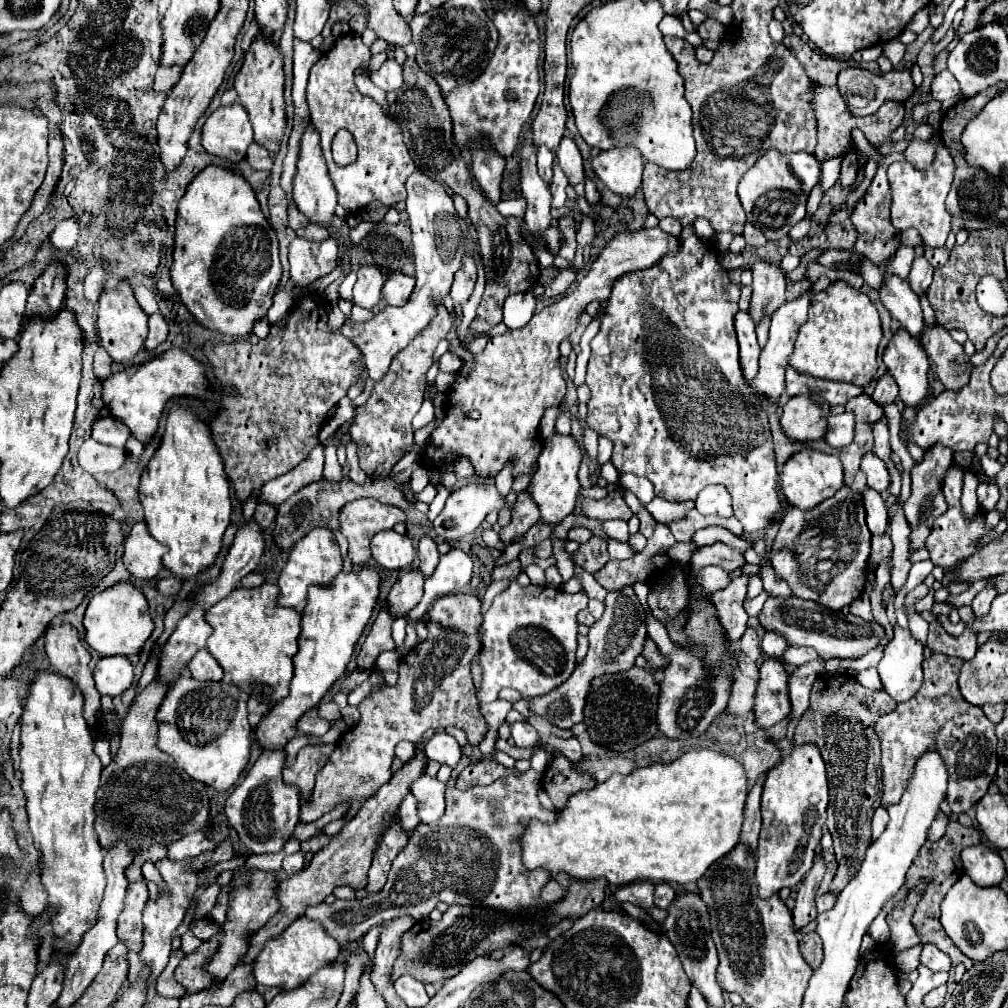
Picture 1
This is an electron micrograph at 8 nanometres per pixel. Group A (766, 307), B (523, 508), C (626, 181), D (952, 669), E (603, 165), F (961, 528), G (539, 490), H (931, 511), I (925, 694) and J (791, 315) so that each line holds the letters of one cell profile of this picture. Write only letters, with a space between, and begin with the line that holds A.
A
B
C E
D I
F
G
H
J

